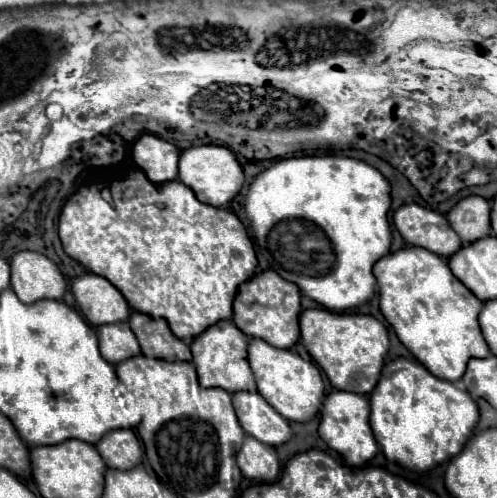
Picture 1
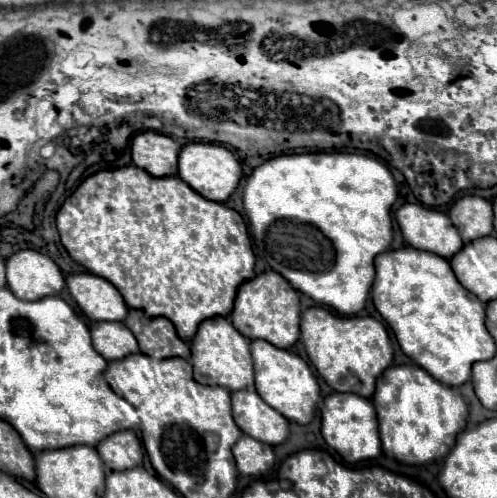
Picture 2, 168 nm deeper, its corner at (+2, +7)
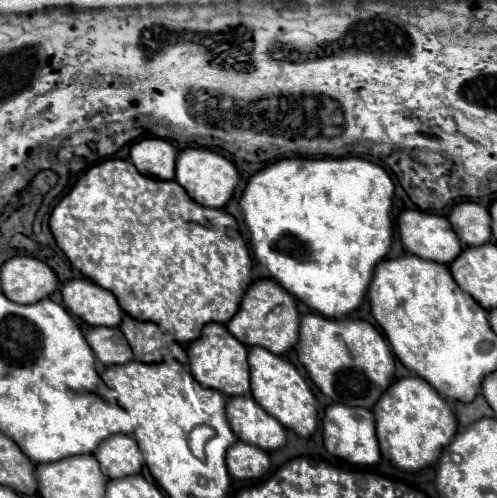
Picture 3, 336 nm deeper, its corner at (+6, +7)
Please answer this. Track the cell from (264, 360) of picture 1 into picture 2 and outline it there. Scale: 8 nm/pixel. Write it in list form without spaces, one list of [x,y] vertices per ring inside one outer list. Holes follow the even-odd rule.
[[[253,340],[251,342],[251,356],[255,364],[255,386],[277,412],[281,412],[287,420],[297,424],[309,424],[315,412],[315,404],[319,400],[319,384],[313,376],[309,364],[297,356],[295,352],[277,348],[267,340]]]

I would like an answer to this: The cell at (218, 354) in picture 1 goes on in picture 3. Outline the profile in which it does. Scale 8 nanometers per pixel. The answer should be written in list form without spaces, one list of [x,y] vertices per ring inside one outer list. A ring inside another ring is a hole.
[[[205,324],[201,338],[195,340],[189,348],[189,366],[193,378],[203,388],[219,390],[225,396],[247,396],[249,394],[249,366],[247,366],[247,348],[229,334],[225,324]]]

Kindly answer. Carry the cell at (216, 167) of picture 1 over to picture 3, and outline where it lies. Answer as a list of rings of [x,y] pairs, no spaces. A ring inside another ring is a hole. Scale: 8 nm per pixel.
[[[187,148],[179,152],[175,180],[185,188],[185,192],[201,206],[225,208],[231,200],[235,186],[241,177],[236,166],[219,152],[208,148]]]

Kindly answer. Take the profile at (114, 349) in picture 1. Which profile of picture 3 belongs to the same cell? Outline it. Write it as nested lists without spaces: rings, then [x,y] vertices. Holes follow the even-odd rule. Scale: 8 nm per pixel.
[[[105,326],[91,328],[87,332],[87,344],[91,346],[95,358],[101,360],[105,366],[125,364],[133,360],[129,342],[125,340],[119,328],[105,328]]]

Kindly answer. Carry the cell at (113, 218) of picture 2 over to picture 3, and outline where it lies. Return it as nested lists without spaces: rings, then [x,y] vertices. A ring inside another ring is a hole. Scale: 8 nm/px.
[[[105,160],[93,168],[89,168],[73,186],[73,190],[53,208],[51,212],[51,220],[49,220],[49,228],[55,236],[57,246],[65,252],[65,256],[69,258],[69,262],[89,280],[93,280],[97,286],[113,292],[113,296],[117,296],[119,306],[123,308],[123,312],[127,312],[129,316],[133,316],[135,320],[149,320],[155,322],[157,326],[161,326],[163,330],[167,330],[167,334],[179,342],[179,344],[191,344],[193,340],[197,340],[197,336],[201,336],[201,328],[207,322],[219,322],[219,324],[227,324],[231,320],[231,316],[237,312],[239,304],[241,304],[241,296],[245,294],[247,286],[251,284],[251,258],[249,258],[249,250],[247,244],[243,242],[243,236],[239,234],[237,228],[237,220],[227,214],[225,210],[219,208],[205,208],[201,204],[197,204],[195,200],[191,200],[187,196],[187,192],[175,182],[175,180],[155,180],[149,176],[143,176],[137,172],[137,168],[129,162],[129,160]]]

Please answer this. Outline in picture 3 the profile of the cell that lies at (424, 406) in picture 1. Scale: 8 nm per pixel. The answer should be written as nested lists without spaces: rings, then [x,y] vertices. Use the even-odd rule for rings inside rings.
[[[419,376],[393,382],[373,406],[373,414],[382,458],[411,472],[435,464],[457,430],[457,420],[449,404]]]

